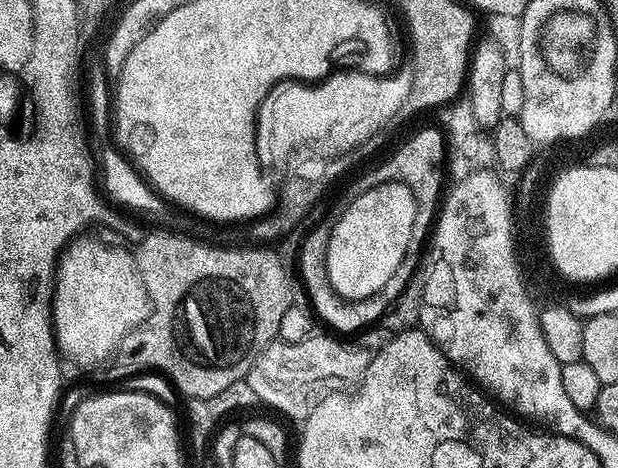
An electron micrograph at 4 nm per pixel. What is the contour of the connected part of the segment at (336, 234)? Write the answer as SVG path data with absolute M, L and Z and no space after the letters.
M391 180L347 201L348 209L331 225L326 250L326 270L338 294L347 300L365 300L380 292L396 274L414 230L416 202L410 186Z

